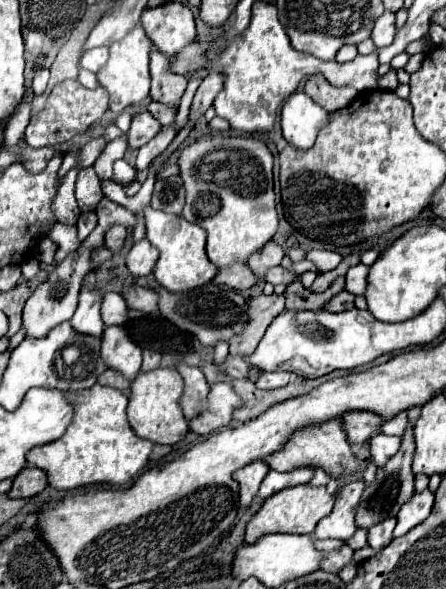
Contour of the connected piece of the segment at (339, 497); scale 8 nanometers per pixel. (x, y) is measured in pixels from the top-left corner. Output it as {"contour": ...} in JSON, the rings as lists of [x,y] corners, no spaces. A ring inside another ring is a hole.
{"contour":[[[350,482],[334,492],[334,508],[332,512],[318,522],[314,528],[314,538],[336,538],[348,540],[354,536],[354,510],[358,506],[358,498],[362,496],[364,482]]]}

